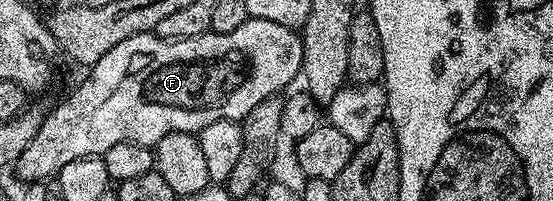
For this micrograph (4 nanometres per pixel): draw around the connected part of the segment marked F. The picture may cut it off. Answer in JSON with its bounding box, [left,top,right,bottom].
[16,18,302,182]

